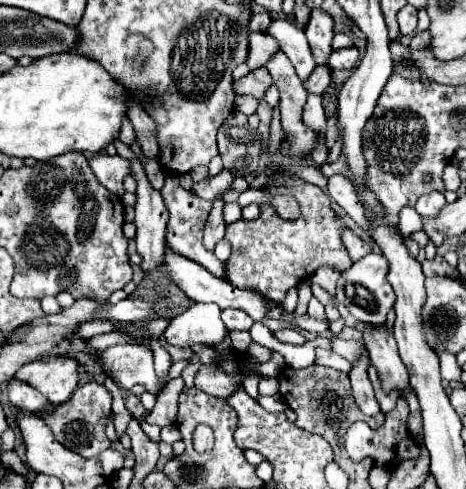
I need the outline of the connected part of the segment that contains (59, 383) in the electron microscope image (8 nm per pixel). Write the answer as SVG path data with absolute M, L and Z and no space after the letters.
M45 357L23 365L15 373L15 379L35 387L53 405L61 405L71 397L79 383L79 365L65 357Z

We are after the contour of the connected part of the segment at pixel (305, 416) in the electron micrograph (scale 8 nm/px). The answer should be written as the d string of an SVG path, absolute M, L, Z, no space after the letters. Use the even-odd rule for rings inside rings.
M285 365L285 369L279 375L279 387L281 387L281 395L283 395L285 403L297 413L295 423L309 433L321 433L331 443L331 447L335 447L337 439L339 441L343 439L343 433L355 421L365 421L371 429L377 429L385 423L383 415L367 417L367 415L361 413L361 409L357 407L357 403L351 395L351 385L349 385L347 373L341 373L337 369L317 367L317 365L309 365L309 367L303 367L303 369L293 369L293 367ZM329 397L331 397L331 411L329 411ZM325 407L327 407L327 413L325 413ZM319 419L323 419L325 423L321 425Z

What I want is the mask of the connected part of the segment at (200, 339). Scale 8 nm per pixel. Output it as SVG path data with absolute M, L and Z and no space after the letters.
M197 303L189 311L173 317L163 337L175 347L191 347L193 343L221 343L227 329L219 313L221 309L213 303Z

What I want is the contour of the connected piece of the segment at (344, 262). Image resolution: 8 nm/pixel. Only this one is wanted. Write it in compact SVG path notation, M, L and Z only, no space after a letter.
M281 177L279 185L265 187L265 191L271 193L271 195L293 195L293 197L297 197L297 201L301 205L301 217L297 221L283 221L271 205L261 205L261 217L259 219L255 219L255 221L243 221L241 219L241 221L227 225L225 239L233 247L231 257L227 261L227 281L231 281L231 285L241 287L241 289L257 289L259 293L263 293L271 301L283 301L287 289L309 279L319 267L333 265L341 271L347 271L353 265L353 261L351 261L351 257L349 257L349 253L347 253L347 249L341 241L341 235L347 229L347 225L335 215L329 195L325 195L317 186L305 183L301 179L293 179L293 177Z

